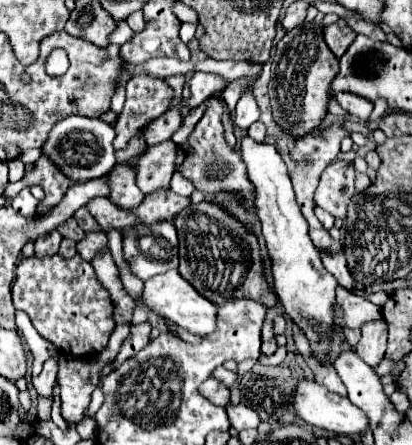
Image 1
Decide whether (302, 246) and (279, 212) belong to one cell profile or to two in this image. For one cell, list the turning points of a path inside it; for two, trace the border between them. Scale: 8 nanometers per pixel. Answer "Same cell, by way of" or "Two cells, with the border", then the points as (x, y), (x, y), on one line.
Same cell, by way of (281, 233)

